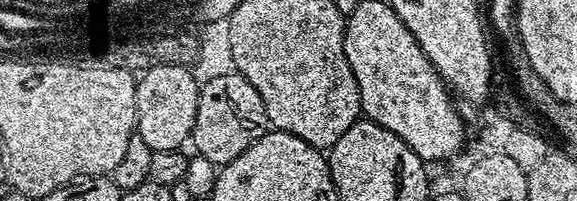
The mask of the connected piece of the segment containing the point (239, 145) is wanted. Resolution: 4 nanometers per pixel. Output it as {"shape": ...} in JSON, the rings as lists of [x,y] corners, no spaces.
{"shape":[[[235,73],[202,83],[190,140],[191,146],[196,146],[195,154],[206,157],[206,161],[223,165],[246,153],[246,149],[250,149],[250,145],[254,145],[254,141],[261,139],[268,130],[266,105],[262,105],[262,97],[258,97],[258,89],[254,89],[250,81]]]}

